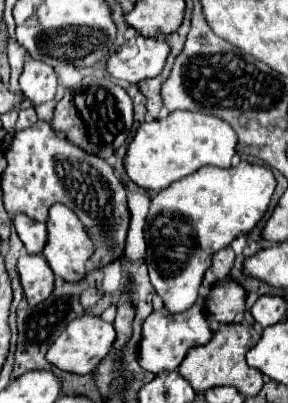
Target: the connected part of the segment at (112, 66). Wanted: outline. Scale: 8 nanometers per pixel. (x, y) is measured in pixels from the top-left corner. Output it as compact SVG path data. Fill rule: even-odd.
M135 36L127 40L117 52L107 60L107 70L111 76L127 82L141 82L155 78L165 68L169 56L169 44L157 38Z

